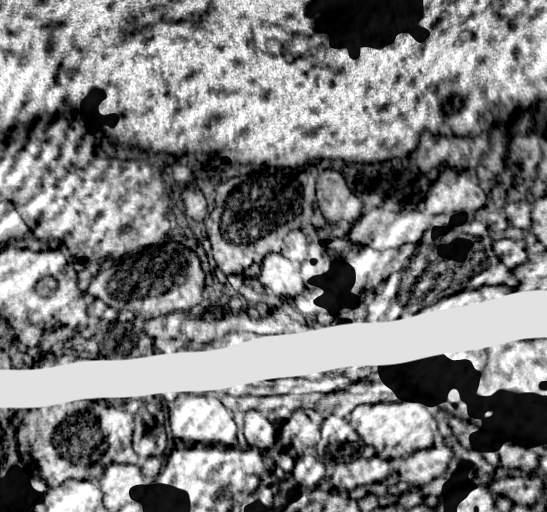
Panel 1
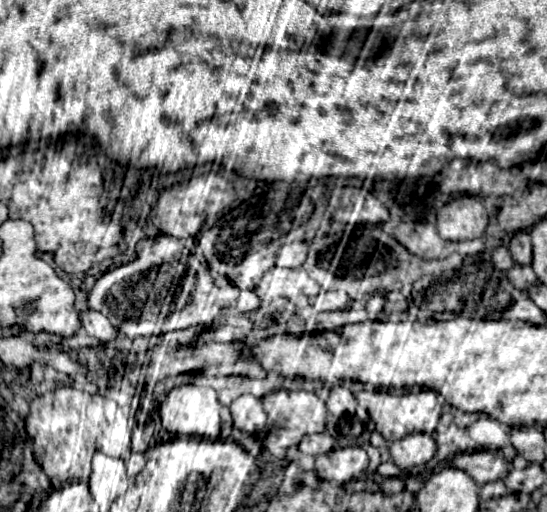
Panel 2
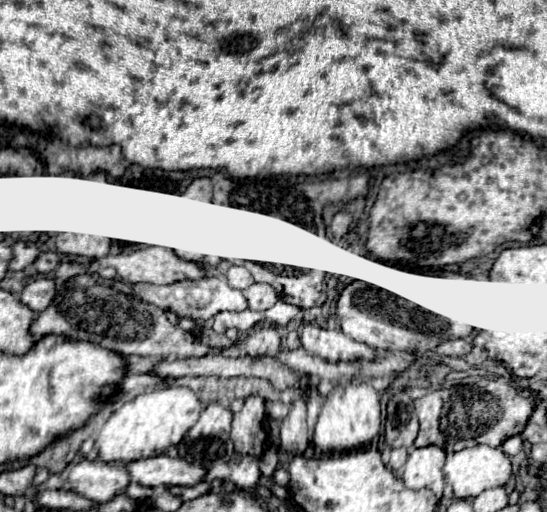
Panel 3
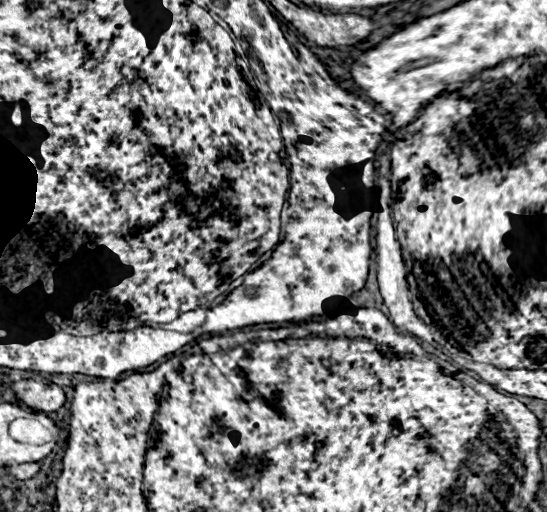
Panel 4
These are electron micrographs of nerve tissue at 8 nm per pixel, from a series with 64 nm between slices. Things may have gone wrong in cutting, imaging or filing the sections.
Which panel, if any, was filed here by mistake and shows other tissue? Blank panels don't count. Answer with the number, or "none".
4

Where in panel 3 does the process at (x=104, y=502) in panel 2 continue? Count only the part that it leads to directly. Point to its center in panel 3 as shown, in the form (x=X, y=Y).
(x=423, y=467)

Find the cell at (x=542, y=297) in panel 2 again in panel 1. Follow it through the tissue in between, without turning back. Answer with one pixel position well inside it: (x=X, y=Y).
(x=508, y=252)

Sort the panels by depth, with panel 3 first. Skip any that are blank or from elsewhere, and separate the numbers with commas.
3, 1, 2

